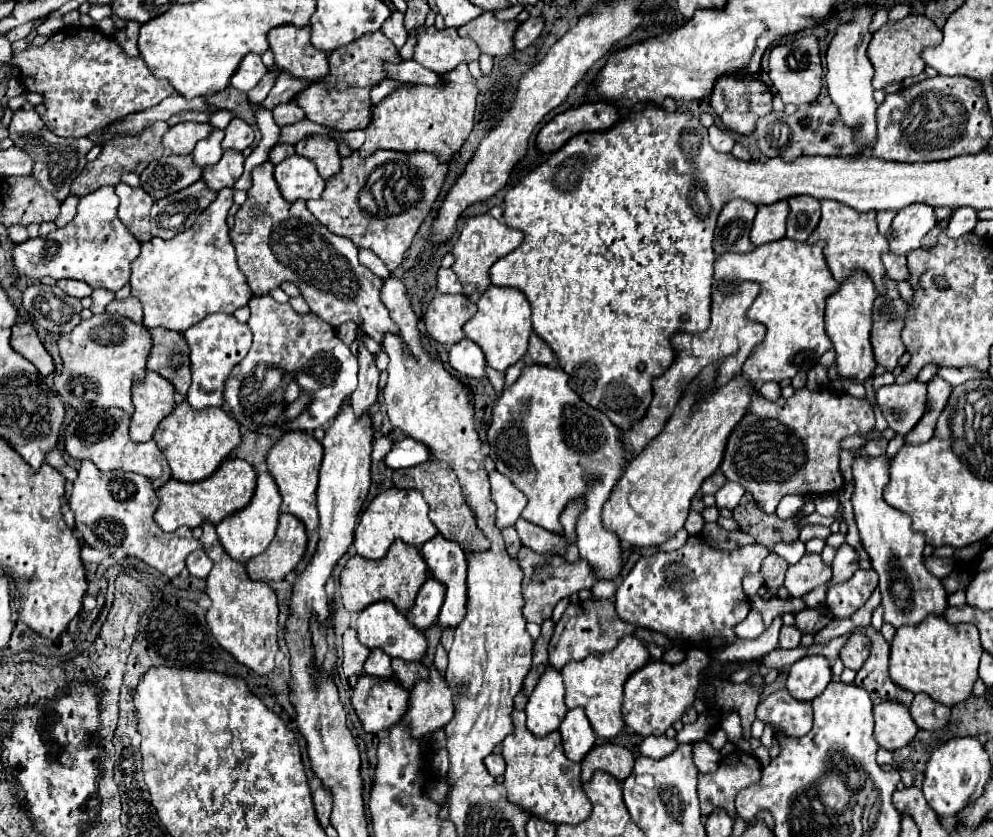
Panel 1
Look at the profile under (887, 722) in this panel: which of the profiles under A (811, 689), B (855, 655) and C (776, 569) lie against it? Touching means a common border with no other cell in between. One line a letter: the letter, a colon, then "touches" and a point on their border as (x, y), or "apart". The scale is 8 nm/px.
A: apart
B: apart
C: apart

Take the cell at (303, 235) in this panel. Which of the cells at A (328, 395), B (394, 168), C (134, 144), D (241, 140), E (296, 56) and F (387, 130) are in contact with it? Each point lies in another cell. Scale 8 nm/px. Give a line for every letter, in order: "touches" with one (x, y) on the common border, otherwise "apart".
A: touches (323, 318)
B: touches (327, 228)
C: apart
D: apart
E: apart
F: apart

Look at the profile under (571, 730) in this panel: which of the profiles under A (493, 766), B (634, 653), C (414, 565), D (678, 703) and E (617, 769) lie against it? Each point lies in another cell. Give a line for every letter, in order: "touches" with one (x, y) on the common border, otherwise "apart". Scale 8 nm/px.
A: apart
B: touches (588, 719)
C: apart
D: apart
E: touches (588, 752)

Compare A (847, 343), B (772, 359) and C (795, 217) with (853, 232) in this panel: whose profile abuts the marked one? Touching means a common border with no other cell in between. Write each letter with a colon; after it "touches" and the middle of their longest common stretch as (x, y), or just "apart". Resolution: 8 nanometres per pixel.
A: touches (867, 274)
B: touches (824, 258)
C: touches (818, 220)

